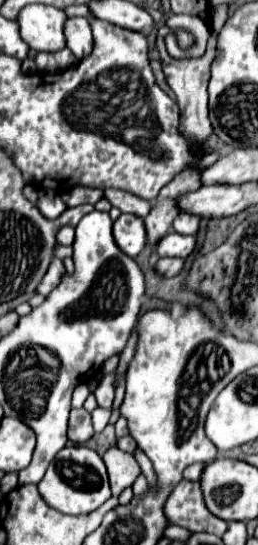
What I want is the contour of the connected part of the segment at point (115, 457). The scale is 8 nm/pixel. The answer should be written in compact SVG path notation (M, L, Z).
M110 447L110 449L104 453L102 459L104 459L106 469L108 469L112 495L118 497L124 487L128 487L128 485L134 483L134 479L136 479L138 473L140 473L140 467L138 467L136 459L134 459L130 453L120 451L118 447Z

